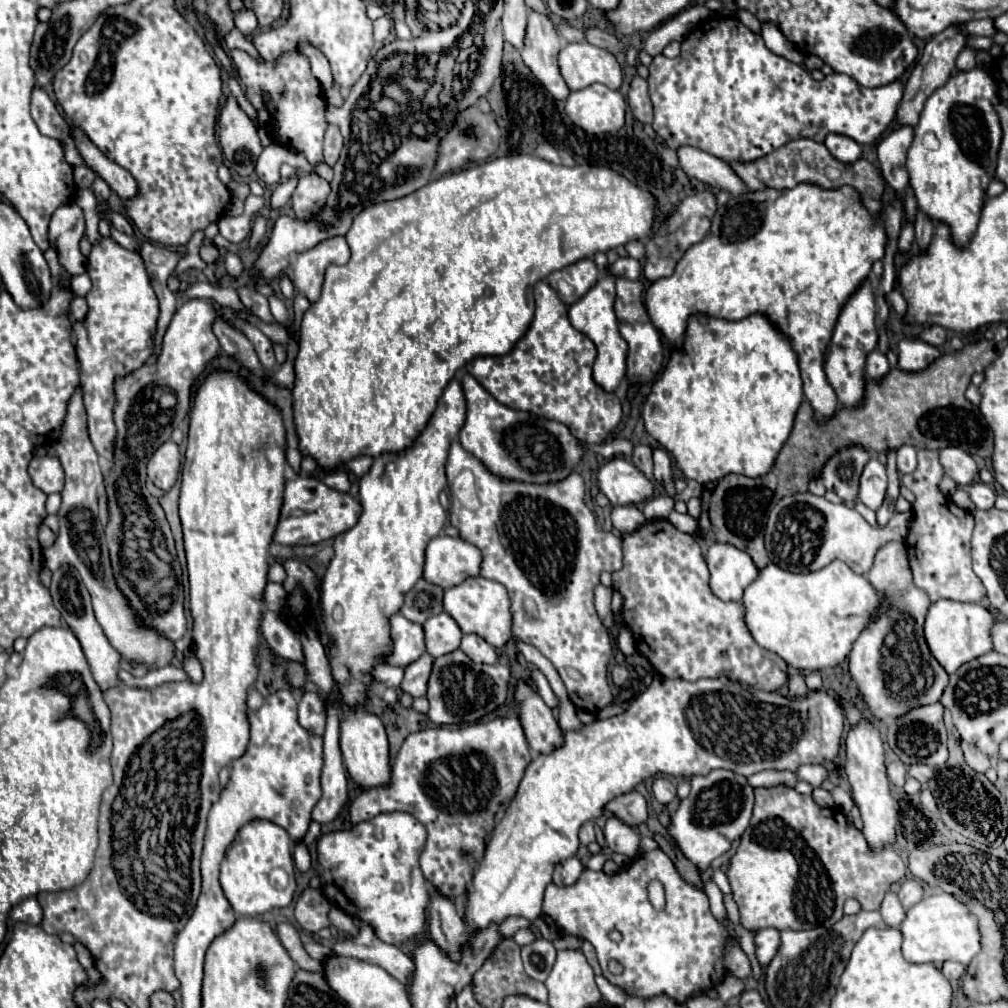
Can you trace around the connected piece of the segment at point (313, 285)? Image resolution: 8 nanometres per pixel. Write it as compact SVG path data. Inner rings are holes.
M329 238L315 248L297 254L293 266L293 286L297 292L307 296L309 302L317 302L321 294L323 274L329 264L345 264L349 262L349 246L345 238Z

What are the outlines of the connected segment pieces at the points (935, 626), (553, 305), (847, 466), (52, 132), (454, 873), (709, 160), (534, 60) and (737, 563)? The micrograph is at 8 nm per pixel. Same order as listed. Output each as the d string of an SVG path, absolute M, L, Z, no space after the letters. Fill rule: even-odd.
M939 600L929 606L929 614L925 620L925 638L937 662L947 670L947 674L953 674L965 662L975 660L993 650L991 642L993 624L995 616L991 614L991 610L987 610L981 604Z
M545 282L535 284L535 316L527 334L505 356L473 358L465 370L501 404L533 412L565 424L571 434L587 444L601 444L621 420L621 404L615 394L595 384L591 368L597 356L595 344L577 332L567 316L567 306Z
M847 446L825 462L819 478L827 490L835 490L847 504L851 504L857 498L859 476L869 458L871 452L863 446Z
M35 86L33 92L31 92L31 116L33 116L33 120L35 120L41 134L57 138L57 140L67 144L65 154L71 158L71 166L81 166L83 164L83 160L77 154L77 148L73 144L73 138L69 134L71 128L69 128L67 120L59 114L53 100L39 86Z
M495 718L465 728L427 728L409 734L393 762L393 776L387 788L363 790L351 802L349 814L351 824L359 824L377 816L379 812L411 812L427 828L427 844L419 858L423 876L445 896L461 898L475 866L481 862L485 852L485 838L495 826L497 814L509 804L523 778L525 766L531 762L531 750L519 718Z
M681 146L677 148L677 158L687 176L705 182L713 190L727 190L731 196L747 192L745 186L741 186L737 174L729 170L729 164L717 156L711 156L693 146Z
M529 12L525 46L521 50L521 58L533 76L547 88L547 92L555 100L565 100L569 96L569 88L557 70L557 54L561 50L561 38L549 18L543 14Z
M713 542L705 560L711 572L711 590L725 602L741 602L743 590L759 576L751 556L731 544Z

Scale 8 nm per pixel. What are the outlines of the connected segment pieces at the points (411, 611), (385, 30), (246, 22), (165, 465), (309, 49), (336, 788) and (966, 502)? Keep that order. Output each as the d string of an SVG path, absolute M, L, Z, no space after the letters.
M419 580L413 590L405 594L405 604L401 614L417 624L423 624L427 618L443 612L443 588Z
M387 16L377 18L377 20L373 22L373 28L375 28L375 40L377 40L377 42L383 42L383 40L389 36L391 26L393 26L391 18L387 18Z
M245 10L245 12L241 12L241 14L235 14L235 16L233 16L233 22L235 22L235 26L237 26L245 36L253 34L255 28L257 28L257 16L253 14L253 10Z
M171 440L165 442L147 464L149 480L163 490L169 490L177 482L179 470L181 470L181 452L179 446Z
M299 42L299 48L301 48L301 52L303 52L305 56L309 56L313 74L315 74L319 80L327 80L327 82L323 84L323 88L329 88L329 86L333 84L333 82L331 82L333 78L331 78L331 68L329 68L327 58L325 58L317 48L313 48L313 46L305 44L305 42Z
M327 710L327 730L323 736L323 774L321 774L323 796L311 812L311 820L327 824L335 820L343 804L347 802L347 772L339 750L339 718L337 710Z
M957 488L957 492L951 496L953 498L953 502L959 506L959 508L965 508L965 510L975 510L975 506L971 504L971 498L969 498L969 494L967 494L967 490L965 488Z

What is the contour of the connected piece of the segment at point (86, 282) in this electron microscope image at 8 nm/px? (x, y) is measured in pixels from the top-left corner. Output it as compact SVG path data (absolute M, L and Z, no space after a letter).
M79 274L71 280L71 288L73 288L73 294L75 296L85 296L89 290L91 290L91 280L87 274Z

